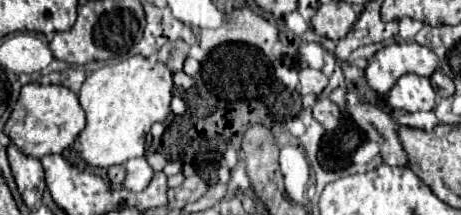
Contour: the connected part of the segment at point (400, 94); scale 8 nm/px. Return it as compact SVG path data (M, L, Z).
M407 74L401 76L395 88L389 92L389 106L405 112L433 110L437 106L437 94L431 88L429 78Z

